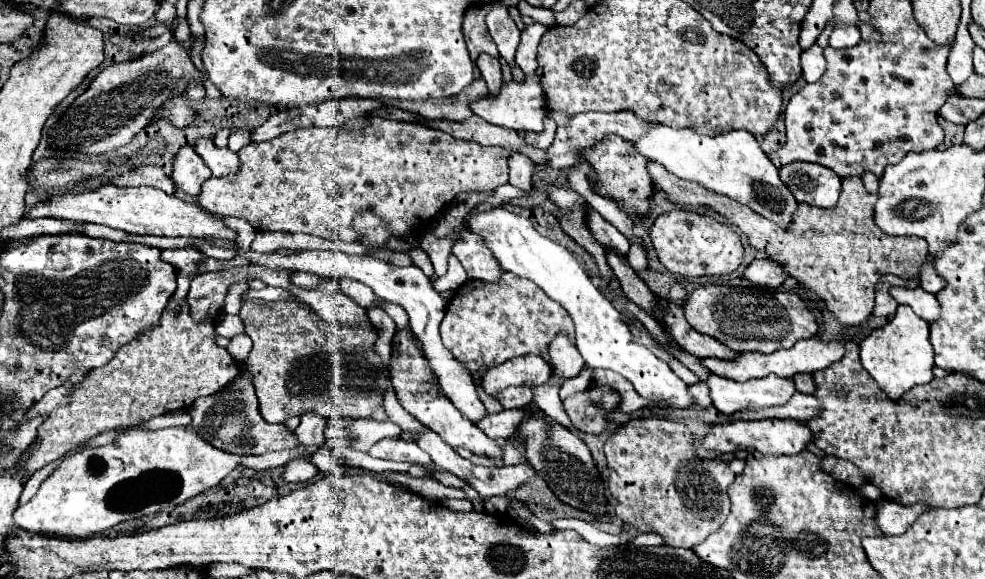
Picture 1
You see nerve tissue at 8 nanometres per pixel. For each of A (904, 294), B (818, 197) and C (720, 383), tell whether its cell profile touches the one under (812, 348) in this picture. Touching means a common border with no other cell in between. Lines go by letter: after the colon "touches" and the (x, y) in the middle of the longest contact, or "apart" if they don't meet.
A: apart
B: apart
C: touches (752, 378)

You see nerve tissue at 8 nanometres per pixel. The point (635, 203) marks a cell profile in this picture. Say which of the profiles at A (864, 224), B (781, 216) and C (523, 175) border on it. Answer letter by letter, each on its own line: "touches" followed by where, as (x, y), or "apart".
A: touches (649, 175)
B: touches (638, 152)
C: apart

